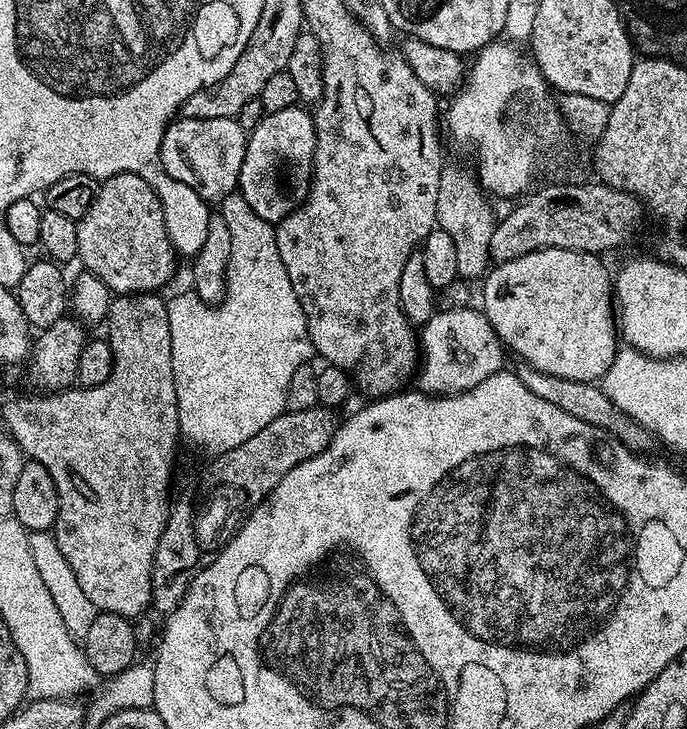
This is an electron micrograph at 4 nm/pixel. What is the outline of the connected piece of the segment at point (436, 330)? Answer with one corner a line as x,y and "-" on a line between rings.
448,308
436,311
424,325
418,336
418,343
422,349
422,363
418,368
418,380
420,376
419,391
434,396
457,396
460,392
470,390
478,386
478,382
486,382
490,374
498,370
496,364
496,331
488,325
487,320
478,319
478,312
472,308

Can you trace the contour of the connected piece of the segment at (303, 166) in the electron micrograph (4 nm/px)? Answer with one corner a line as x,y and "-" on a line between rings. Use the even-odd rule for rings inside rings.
302,107
265,114
256,129
248,133
238,195
246,198
250,210
254,210
258,218
273,226
285,220
308,197
308,185
312,179
312,149
316,147
316,125
313,113

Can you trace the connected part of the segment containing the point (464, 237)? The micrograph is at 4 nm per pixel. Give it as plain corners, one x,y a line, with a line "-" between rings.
451,166
441,171
436,222
439,228
446,230
446,234
450,234
450,238
454,238
454,250
458,250
458,277
472,280
489,271
490,234
494,234
498,216
492,213
484,189
469,176
462,169

